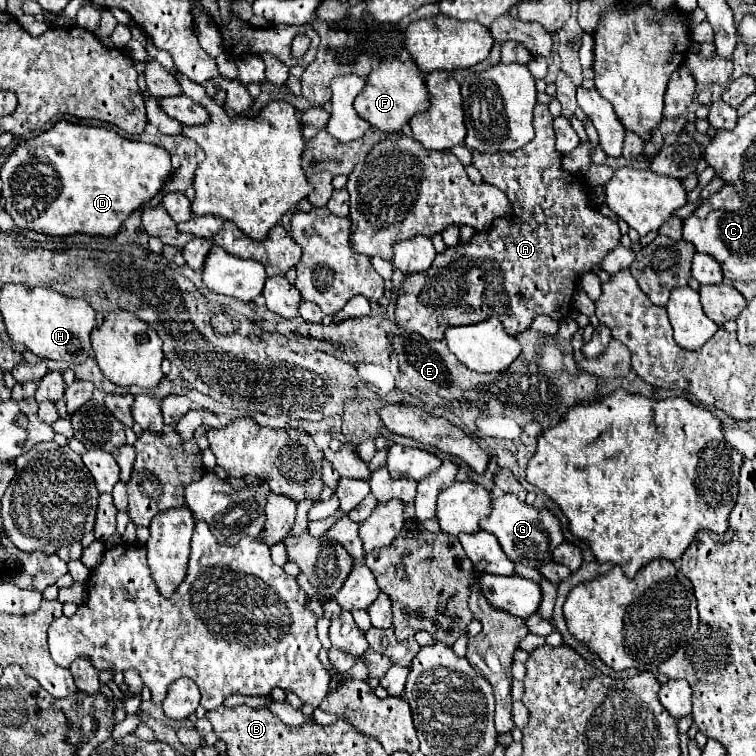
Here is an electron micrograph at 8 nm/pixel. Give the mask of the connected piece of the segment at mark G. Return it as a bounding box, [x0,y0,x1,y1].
[479,495,563,567]

